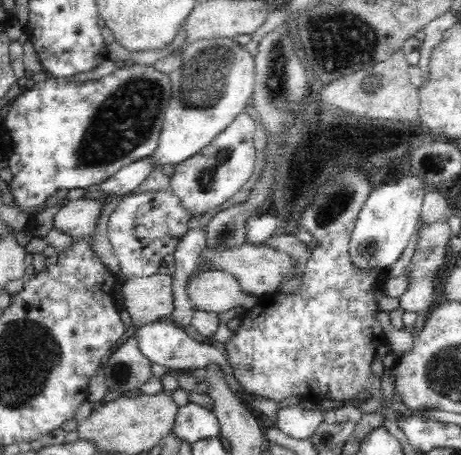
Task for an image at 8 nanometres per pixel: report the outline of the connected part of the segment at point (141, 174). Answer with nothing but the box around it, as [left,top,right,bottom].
[99,156,157,198]

